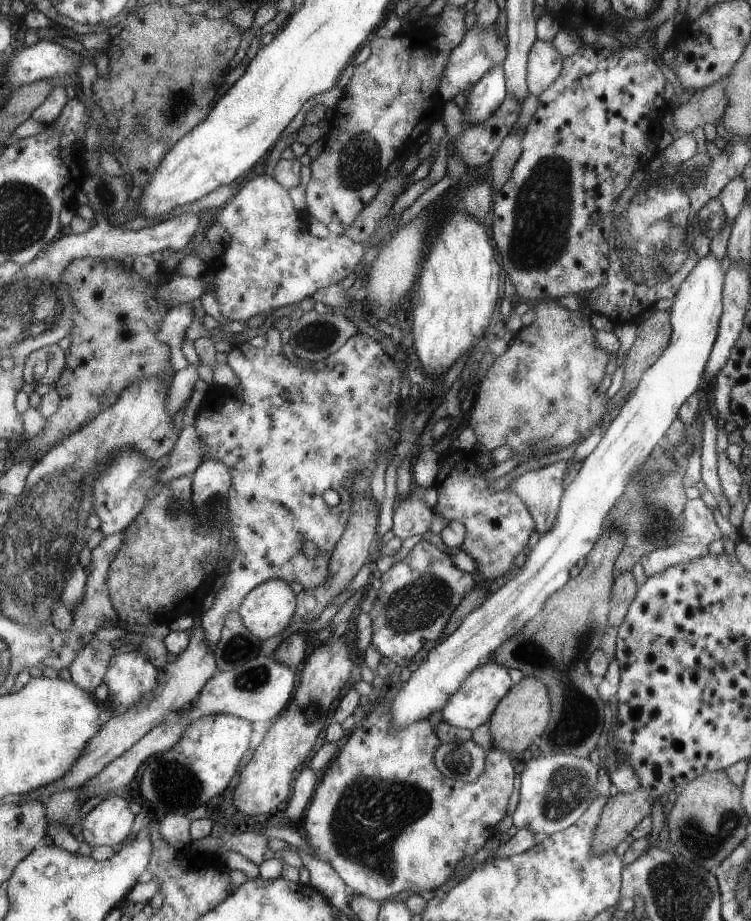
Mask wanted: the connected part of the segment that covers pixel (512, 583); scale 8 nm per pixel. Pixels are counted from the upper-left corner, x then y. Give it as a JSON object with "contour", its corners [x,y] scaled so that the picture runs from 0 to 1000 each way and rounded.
{"contour":[[[939,277],[924,287],[895,324],[891,374],[883,379],[876,391],[855,405],[848,421],[834,432],[824,450],[814,456],[788,491],[775,499],[774,508],[760,526],[748,532],[736,571],[723,582],[708,585],[704,591],[706,599],[700,602],[700,608],[694,618],[691,617],[679,625],[663,641],[648,646],[647,651],[631,660],[603,687],[587,697],[569,702],[567,713],[553,729],[546,730],[545,736],[533,744],[530,752],[519,763],[519,787],[538,789],[549,784],[569,781],[575,773],[587,771],[589,767],[598,761],[599,754],[603,754],[619,739],[622,732],[654,717],[658,706],[696,682],[699,676],[720,662],[734,644],[754,634],[758,630],[758,617],[772,606],[780,606],[780,602],[790,595],[803,577],[807,558],[816,552],[819,544],[827,541],[839,517],[847,514],[856,501],[864,496],[870,484],[881,480],[891,461],[901,455],[904,441],[915,434],[916,430],[932,425],[931,419],[936,415],[935,404],[944,391],[945,380],[956,363],[957,346],[961,343],[961,306],[964,304],[957,284],[947,277]]]}

